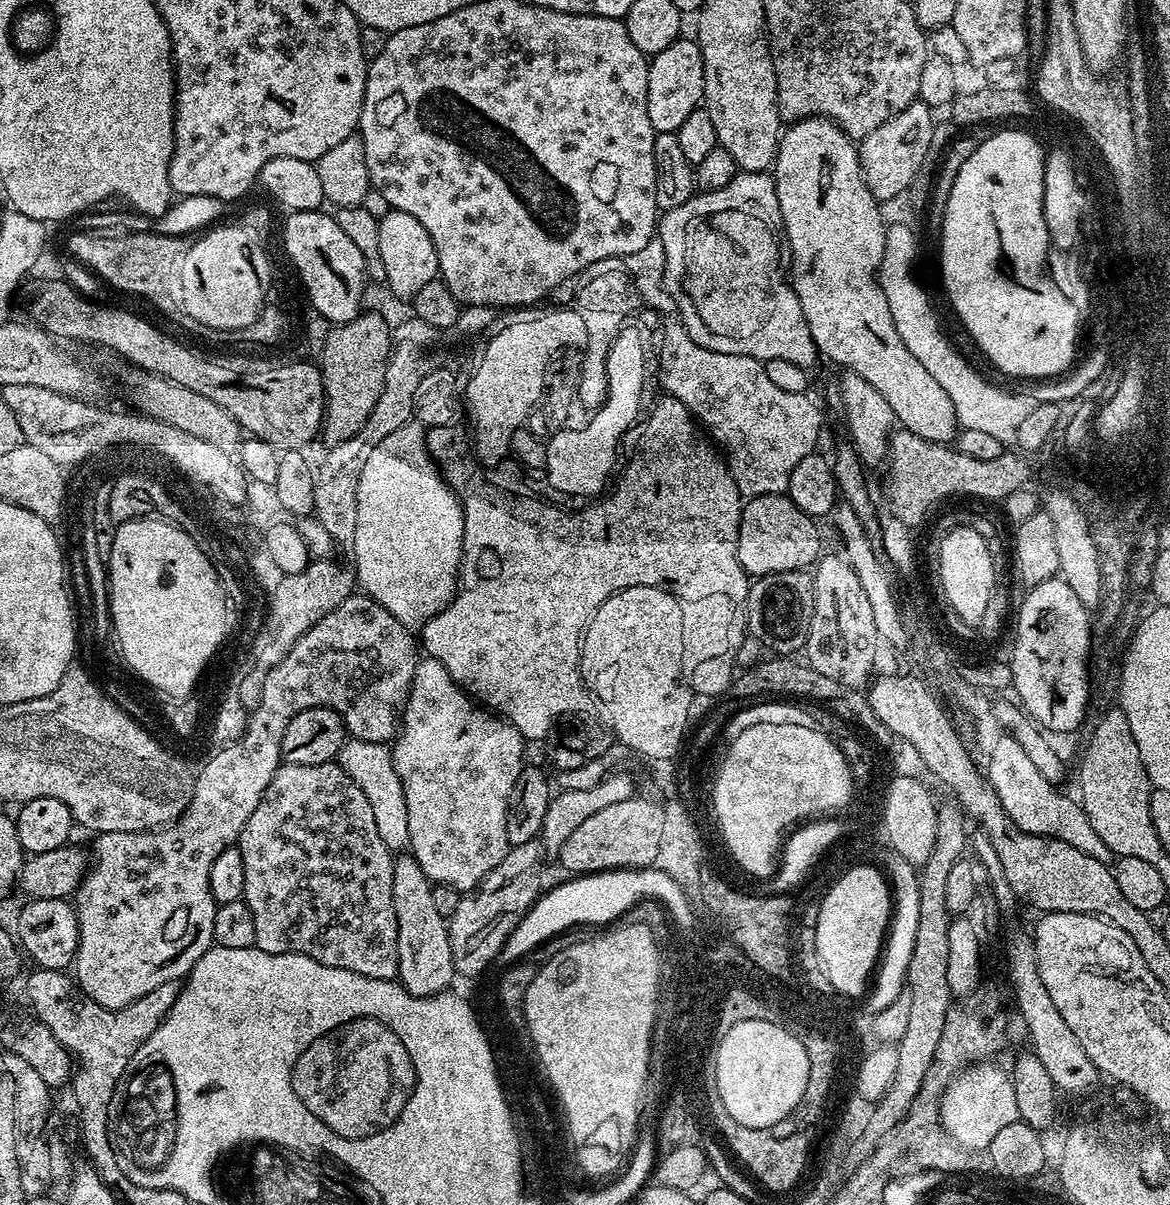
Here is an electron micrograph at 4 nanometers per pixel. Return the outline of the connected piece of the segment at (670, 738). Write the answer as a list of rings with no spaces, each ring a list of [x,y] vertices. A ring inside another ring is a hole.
[[[630,586],[598,604],[580,642],[580,676],[595,703],[604,707],[607,727],[629,753],[637,752],[648,762],[679,757],[684,731],[690,727],[687,715],[693,694],[678,686],[675,678],[679,650],[680,613],[669,592],[654,586]]]

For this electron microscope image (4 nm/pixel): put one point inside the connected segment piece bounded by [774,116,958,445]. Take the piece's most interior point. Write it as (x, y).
(834, 232)

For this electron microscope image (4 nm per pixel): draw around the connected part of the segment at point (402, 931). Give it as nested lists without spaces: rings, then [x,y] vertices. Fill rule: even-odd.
[[[402,854],[393,861],[393,901],[398,922],[398,982],[416,997],[436,996],[455,979],[453,955],[450,954],[447,919],[435,907],[433,885],[411,854]]]

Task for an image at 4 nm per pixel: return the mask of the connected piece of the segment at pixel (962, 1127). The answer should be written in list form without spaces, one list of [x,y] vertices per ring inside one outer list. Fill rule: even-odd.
[[[977,1062],[965,1068],[940,1100],[940,1123],[961,1148],[969,1150],[987,1149],[1002,1126],[1010,1126],[1010,1122],[1018,1119],[1020,1114],[1012,1077],[996,1062]]]

